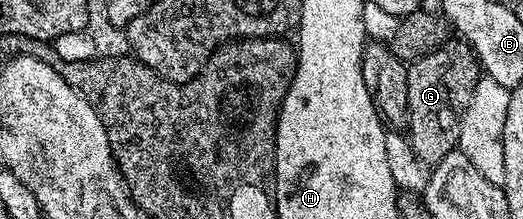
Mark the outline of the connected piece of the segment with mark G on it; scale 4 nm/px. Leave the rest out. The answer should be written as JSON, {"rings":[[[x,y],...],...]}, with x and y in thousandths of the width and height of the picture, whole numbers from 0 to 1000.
{"rings":[[[878,196],[847,201],[822,247],[790,279],[780,306],[776,616],[795,712],[820,758],[832,758],[845,717],[874,671],[880,594],[872,470],[878,457],[880,470],[893,461],[910,370],[922,347],[908,237],[893,196]]]}

